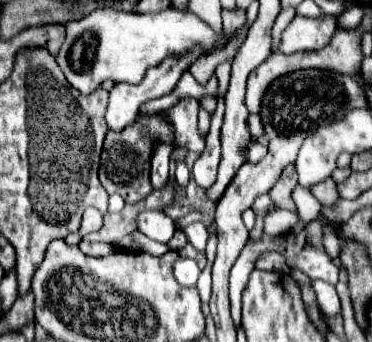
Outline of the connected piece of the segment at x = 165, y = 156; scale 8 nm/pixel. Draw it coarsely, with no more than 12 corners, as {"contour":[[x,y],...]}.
{"contour":[[154,148],[150,180],[156,190],[168,184],[172,148]]}

